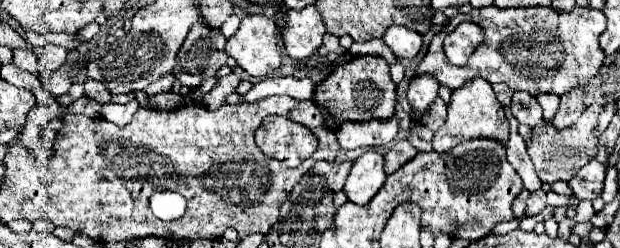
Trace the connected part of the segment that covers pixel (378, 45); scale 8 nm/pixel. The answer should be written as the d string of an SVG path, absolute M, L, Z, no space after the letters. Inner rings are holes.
M371 40L371 42L361 42L361 44L357 42L349 48L349 54L355 56L355 54L359 54L359 50L361 50L361 54L381 54L389 64L397 62L395 54L391 52L391 48L383 40Z

